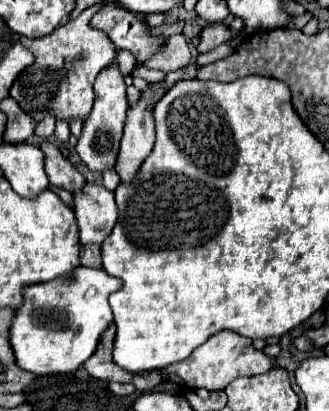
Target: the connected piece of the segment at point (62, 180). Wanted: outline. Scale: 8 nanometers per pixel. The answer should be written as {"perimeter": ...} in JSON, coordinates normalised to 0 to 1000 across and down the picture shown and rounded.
{"perimeter":[[[122,345],[122,365],[134,370],[134,414],[152,448],[201,457],[207,467],[231,467],[243,453],[255,453],[255,428],[188,380],[164,345]]]}

